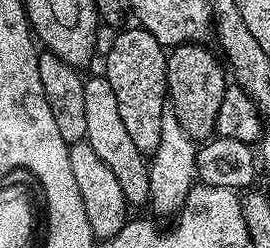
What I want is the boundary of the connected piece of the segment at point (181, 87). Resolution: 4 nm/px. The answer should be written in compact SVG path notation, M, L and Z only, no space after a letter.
M196 41L182 43L180 47L172 47L167 51L169 103L177 121L181 121L181 129L185 129L185 133L189 133L189 137L196 141L206 141L216 134L217 113L221 113L221 100L225 98L225 89L229 85L229 75L220 56L203 46L207 45Z

